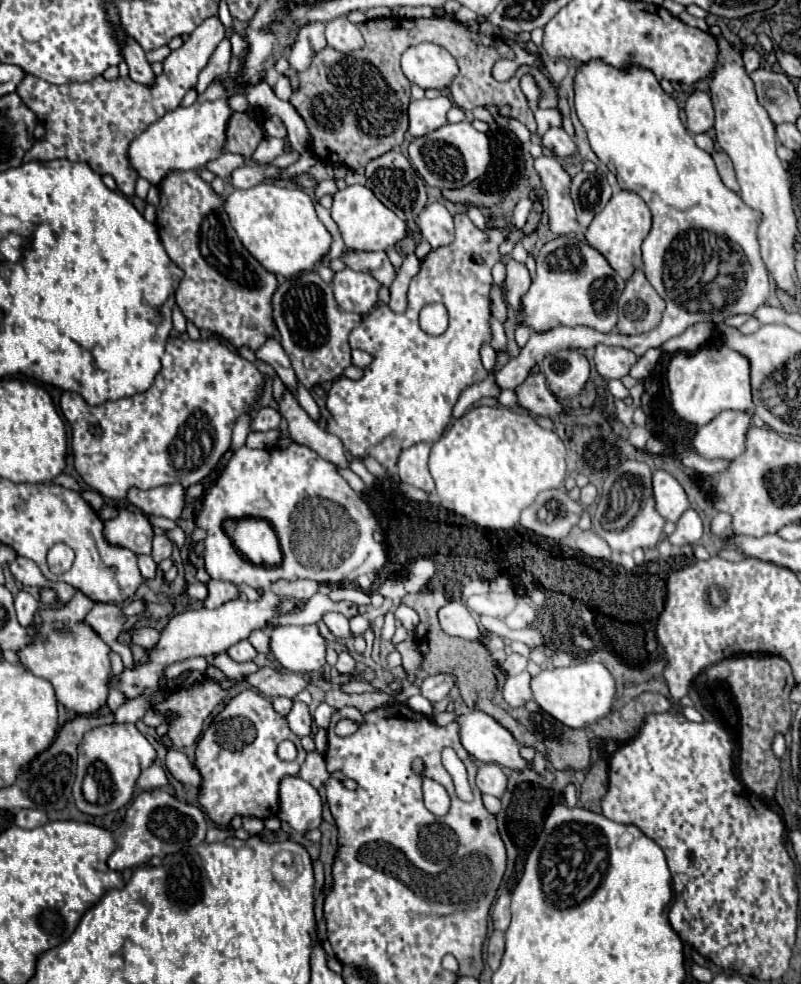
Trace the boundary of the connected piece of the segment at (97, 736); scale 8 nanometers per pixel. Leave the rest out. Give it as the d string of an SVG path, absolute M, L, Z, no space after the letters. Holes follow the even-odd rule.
M133 723L101 725L87 731L79 743L77 753L79 759L77 759L77 777L73 783L73 801L81 813L93 817L103 817L107 813L115 813L121 807L125 807L135 793L135 783L139 773L149 765L153 765L157 755L153 745L139 733L139 729ZM85 775L91 775L99 787L99 799L93 805L87 803L81 795L81 781Z

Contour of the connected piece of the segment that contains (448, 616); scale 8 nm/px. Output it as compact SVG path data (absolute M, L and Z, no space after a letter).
M449 601L439 611L439 621L441 621L441 629L451 637L461 637L461 639L469 639L469 641L483 637L475 617L467 609L467 605L461 601Z

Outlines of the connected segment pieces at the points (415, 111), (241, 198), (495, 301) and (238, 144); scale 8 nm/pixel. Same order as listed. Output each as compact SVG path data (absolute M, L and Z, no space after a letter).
M447 97L437 99L419 99L411 101L409 105L409 133L411 137L423 137L441 125L447 123L447 111L451 107L451 101Z
M269 183L251 187L251 189L235 189L225 199L225 211L229 213L231 225L237 231L237 237L241 239L245 249L273 275L281 275L281 277L289 279L289 277L293 277L297 273L311 271L331 247L331 233L319 221L313 199L301 189L269 185Z
M497 283L491 285L491 313L497 317L497 319L505 319L505 313L507 313L507 307L505 307L505 297L501 293L501 287Z
M233 113L227 129L227 145L225 151L239 155L253 155L261 139L265 137L261 123L257 121L257 113Z

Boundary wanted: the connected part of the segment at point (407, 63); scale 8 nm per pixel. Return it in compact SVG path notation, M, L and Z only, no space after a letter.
M419 43L401 55L405 77L421 89L445 89L459 73L455 57L433 43Z

